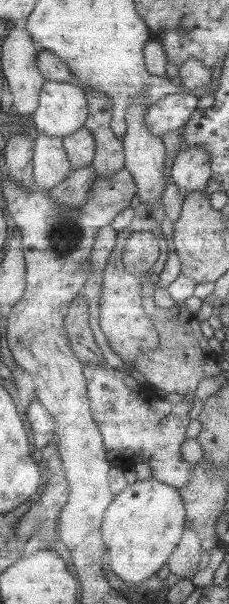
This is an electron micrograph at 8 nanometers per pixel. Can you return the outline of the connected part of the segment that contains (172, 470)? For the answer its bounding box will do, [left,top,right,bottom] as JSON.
[83,365,191,490]

